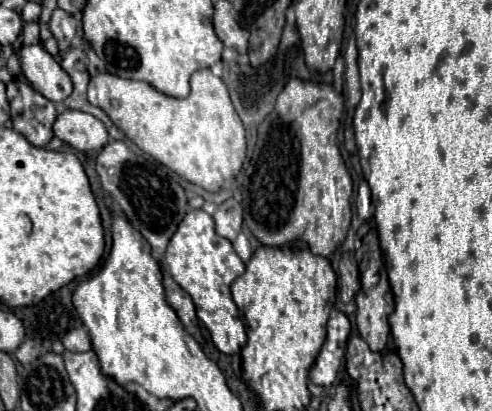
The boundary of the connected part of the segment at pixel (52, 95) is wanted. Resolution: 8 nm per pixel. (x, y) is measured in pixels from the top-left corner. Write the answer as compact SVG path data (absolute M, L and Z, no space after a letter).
M20 46L18 58L22 64L22 74L32 84L36 92L52 102L62 102L72 92L70 76L58 66L58 62L40 46Z

